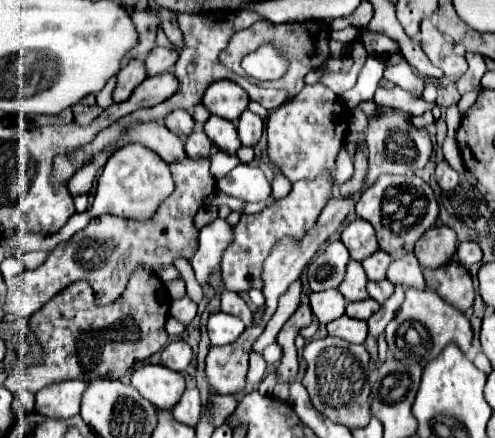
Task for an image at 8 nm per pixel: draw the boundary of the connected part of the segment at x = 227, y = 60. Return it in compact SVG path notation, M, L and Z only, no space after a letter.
M259 21L255 25L251 25L249 29L243 29L243 31L237 31L229 45L221 51L219 55L219 61L223 67L231 69L233 73L245 77L245 71L241 69L241 59L255 51L257 47L261 47L263 43L271 43L275 45L277 49L281 49L289 61L289 67L287 67L287 73L275 81L263 81L263 83L257 83L257 85L263 85L263 87L275 87L275 89L287 89L289 97L297 95L299 89L303 87L303 77L307 75L307 71L311 69L319 69L323 67L323 63L329 59L329 33L327 33L327 25L323 21L303 21L303 23L285 23L285 25L271 25L271 23L265 23L265 21Z

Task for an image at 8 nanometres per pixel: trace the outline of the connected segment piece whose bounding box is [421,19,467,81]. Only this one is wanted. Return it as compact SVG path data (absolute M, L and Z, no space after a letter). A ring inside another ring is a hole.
M429 19L421 21L421 49L431 59L431 63L441 67L445 77L449 77L453 81L459 79L467 71L465 57L455 51L455 45L451 41L447 41L437 31L437 27L431 25Z

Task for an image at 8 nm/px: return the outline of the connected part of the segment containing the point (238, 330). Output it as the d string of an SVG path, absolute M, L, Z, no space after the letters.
M221 311L211 315L209 323L207 323L211 345L233 343L243 333L243 329L245 329L245 325L243 325L243 321L239 317L227 315L227 313L221 313Z

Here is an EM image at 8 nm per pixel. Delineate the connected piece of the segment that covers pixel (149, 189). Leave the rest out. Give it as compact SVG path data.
M129 143L117 149L103 167L103 173L97 181L97 193L91 207L91 215L119 215L127 219L149 219L155 215L159 205L173 193L173 179L169 173L169 165L155 155L155 151Z

